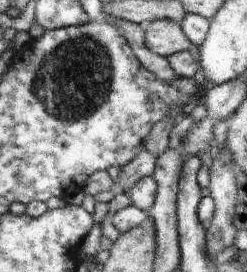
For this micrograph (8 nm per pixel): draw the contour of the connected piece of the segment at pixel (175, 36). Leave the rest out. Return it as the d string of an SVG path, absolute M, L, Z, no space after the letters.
M152 21L144 27L144 45L160 57L170 57L174 53L186 51L192 43L184 35L182 27L174 21Z

